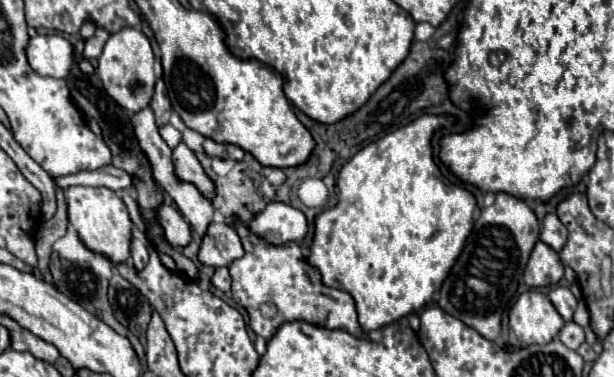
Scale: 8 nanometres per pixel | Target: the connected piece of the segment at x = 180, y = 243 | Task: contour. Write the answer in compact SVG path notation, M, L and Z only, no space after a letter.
M165 203L159 211L159 219L165 227L165 237L173 247L187 247L191 243L191 227L173 205Z

